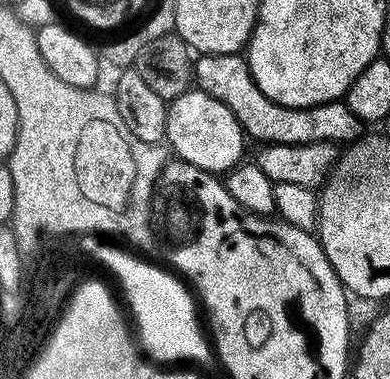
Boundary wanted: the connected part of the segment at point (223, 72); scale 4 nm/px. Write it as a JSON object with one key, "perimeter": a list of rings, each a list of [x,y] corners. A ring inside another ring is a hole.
{"perimeter":[[[244,53],[200,55],[193,63],[193,76],[196,89],[227,104],[227,108],[231,108],[231,112],[239,120],[241,129],[250,139],[255,138],[259,144],[352,144],[362,137],[363,124],[344,101],[324,102],[322,106],[291,108],[263,96],[249,72],[249,63]]]}

